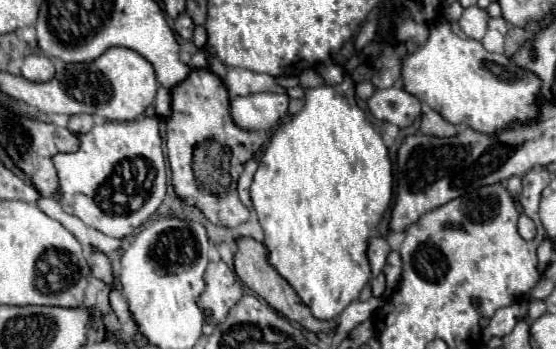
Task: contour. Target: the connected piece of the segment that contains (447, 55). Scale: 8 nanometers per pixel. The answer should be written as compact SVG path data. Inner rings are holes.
M446 20L430 26L428 40L402 60L404 90L426 102L452 124L468 124L470 128L490 134L506 128L510 120L534 120L534 96L538 96L540 80L532 72L518 68L504 54L486 52L478 40L460 38Z

